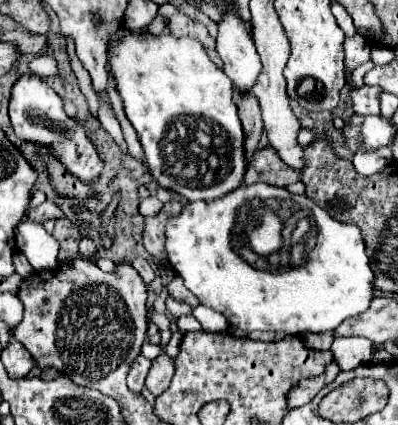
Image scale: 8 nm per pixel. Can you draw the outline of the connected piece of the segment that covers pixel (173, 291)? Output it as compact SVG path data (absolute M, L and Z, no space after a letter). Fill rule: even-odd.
M176 275L166 288L172 297L188 303L192 308L199 305L198 298L184 287L180 276Z

